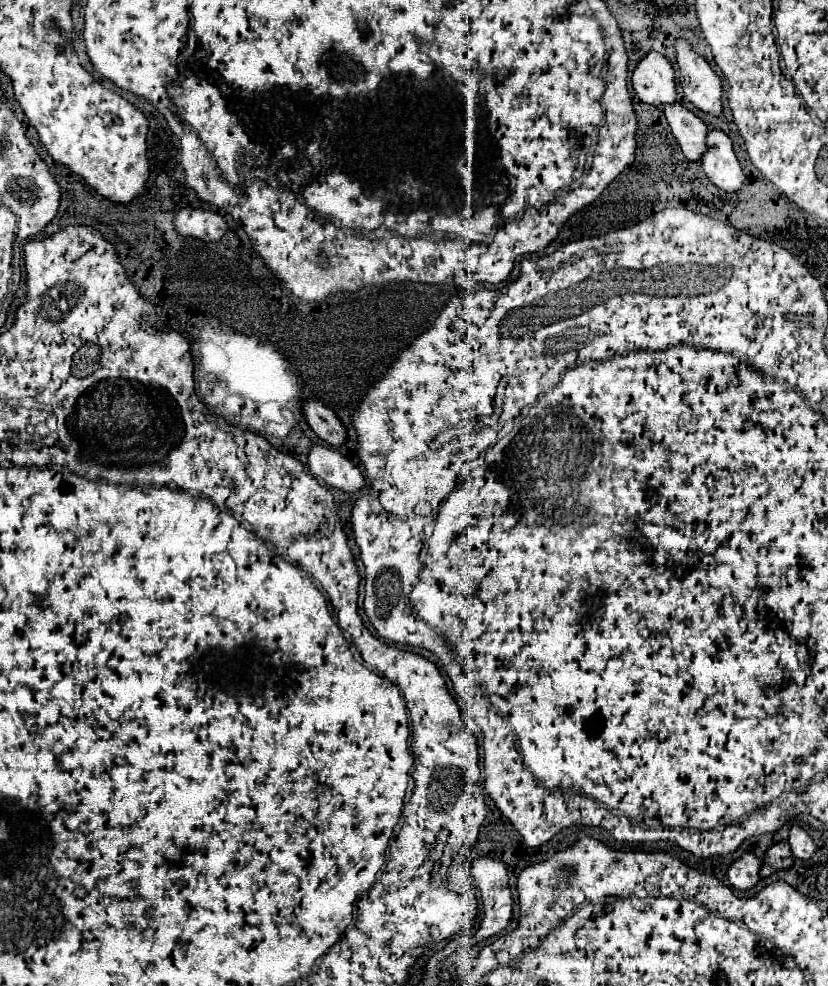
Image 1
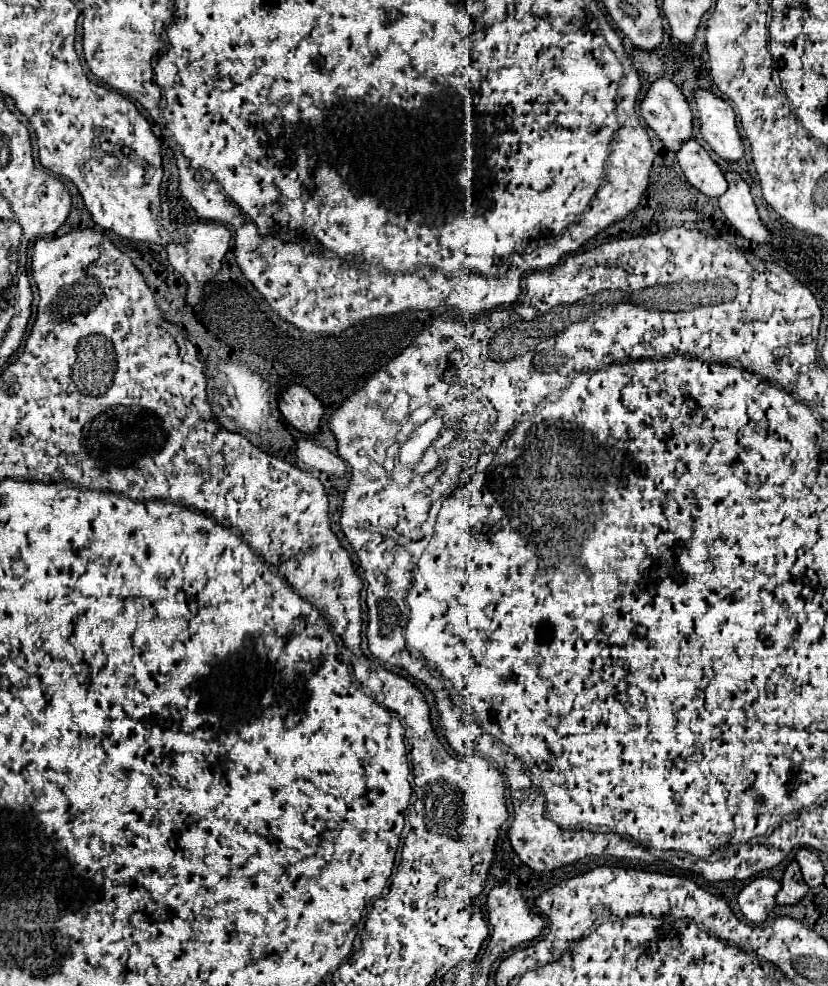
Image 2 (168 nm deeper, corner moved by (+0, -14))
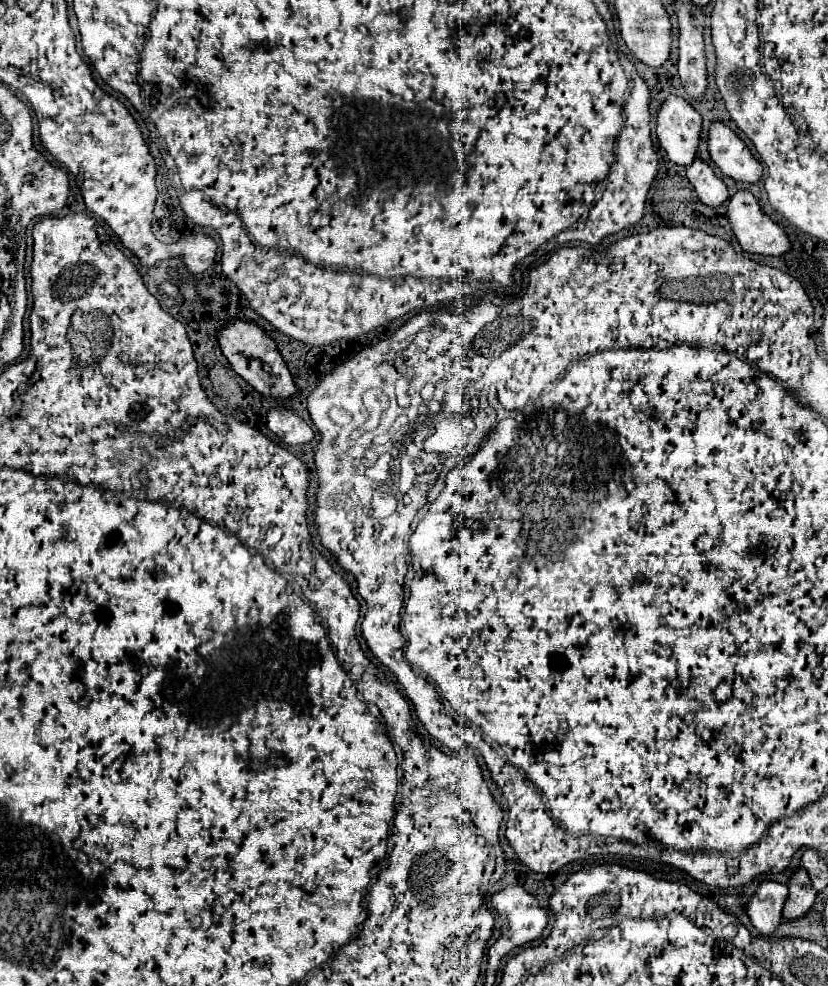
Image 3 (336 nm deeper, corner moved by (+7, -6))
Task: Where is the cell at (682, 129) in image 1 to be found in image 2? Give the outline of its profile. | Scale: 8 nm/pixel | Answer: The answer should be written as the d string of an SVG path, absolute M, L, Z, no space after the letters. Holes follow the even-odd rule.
M684 142L682 150L678 152L678 162L688 182L702 194L710 198L720 198L728 188L722 170L698 142Z

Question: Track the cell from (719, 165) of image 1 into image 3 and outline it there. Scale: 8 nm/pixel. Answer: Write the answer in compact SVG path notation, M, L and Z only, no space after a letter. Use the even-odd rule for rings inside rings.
M737 190L725 204L731 228L745 252L781 256L791 248L787 234L765 214L761 214L751 192Z

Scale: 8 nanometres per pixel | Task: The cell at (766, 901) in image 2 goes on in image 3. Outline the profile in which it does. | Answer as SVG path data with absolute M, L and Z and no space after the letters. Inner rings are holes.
M763 880L755 894L747 900L747 914L761 934L771 934L781 922L781 908L787 898L787 886L773 880Z

